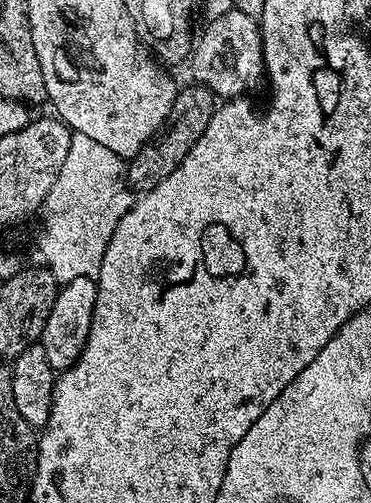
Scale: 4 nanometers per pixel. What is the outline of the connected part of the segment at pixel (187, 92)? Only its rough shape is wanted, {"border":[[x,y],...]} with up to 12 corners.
{"border":[[188,82],[126,164],[137,193],[166,182],[202,138],[218,97]]}

